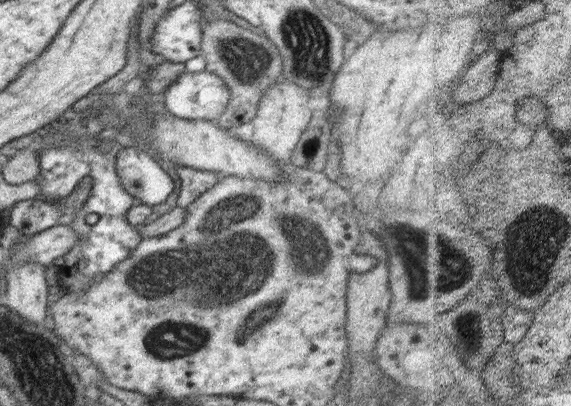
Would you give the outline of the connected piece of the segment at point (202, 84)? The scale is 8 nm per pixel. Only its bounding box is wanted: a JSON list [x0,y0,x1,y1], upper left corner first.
[162,70,230,121]

